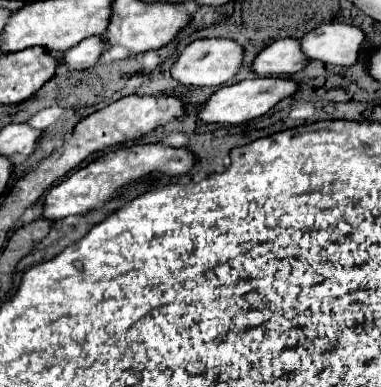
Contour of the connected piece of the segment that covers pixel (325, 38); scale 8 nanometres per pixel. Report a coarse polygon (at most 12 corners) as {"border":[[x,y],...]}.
{"border":[[328,23],[300,39],[302,53],[330,65],[352,65],[364,33]]}

